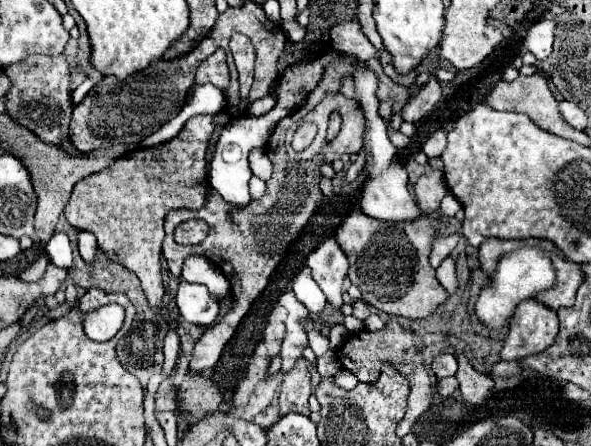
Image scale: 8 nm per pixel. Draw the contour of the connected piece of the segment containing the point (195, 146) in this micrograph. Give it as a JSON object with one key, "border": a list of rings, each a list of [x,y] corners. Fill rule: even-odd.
{"border":[[[209,115],[191,117],[179,135],[163,145],[125,153],[109,169],[81,179],[65,207],[65,217],[73,227],[95,233],[101,251],[109,261],[133,271],[153,309],[161,307],[161,259],[163,219],[171,209],[199,210],[207,201],[207,161],[205,151],[215,123]]]}

